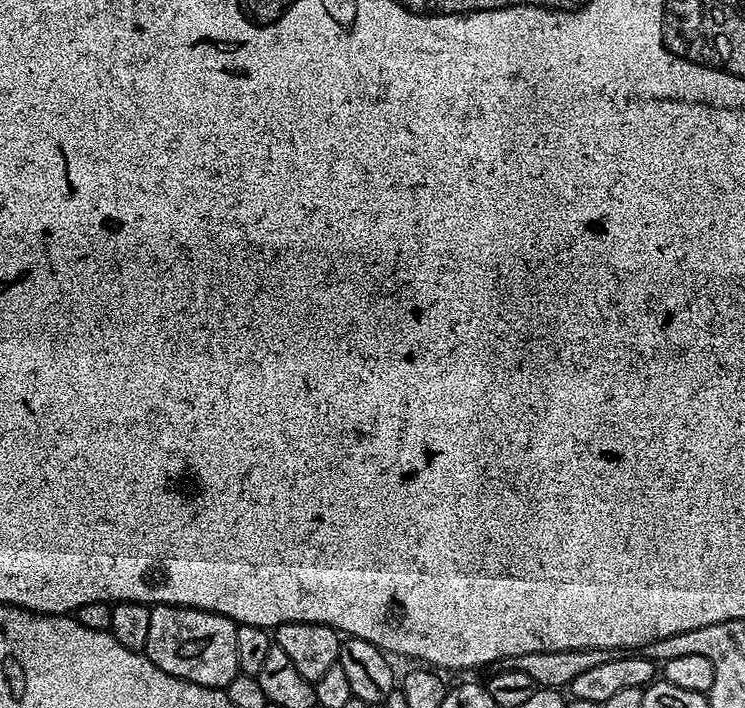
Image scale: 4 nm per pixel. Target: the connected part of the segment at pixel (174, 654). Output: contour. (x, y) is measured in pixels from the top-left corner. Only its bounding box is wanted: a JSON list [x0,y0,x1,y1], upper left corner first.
[143,604,240,689]

